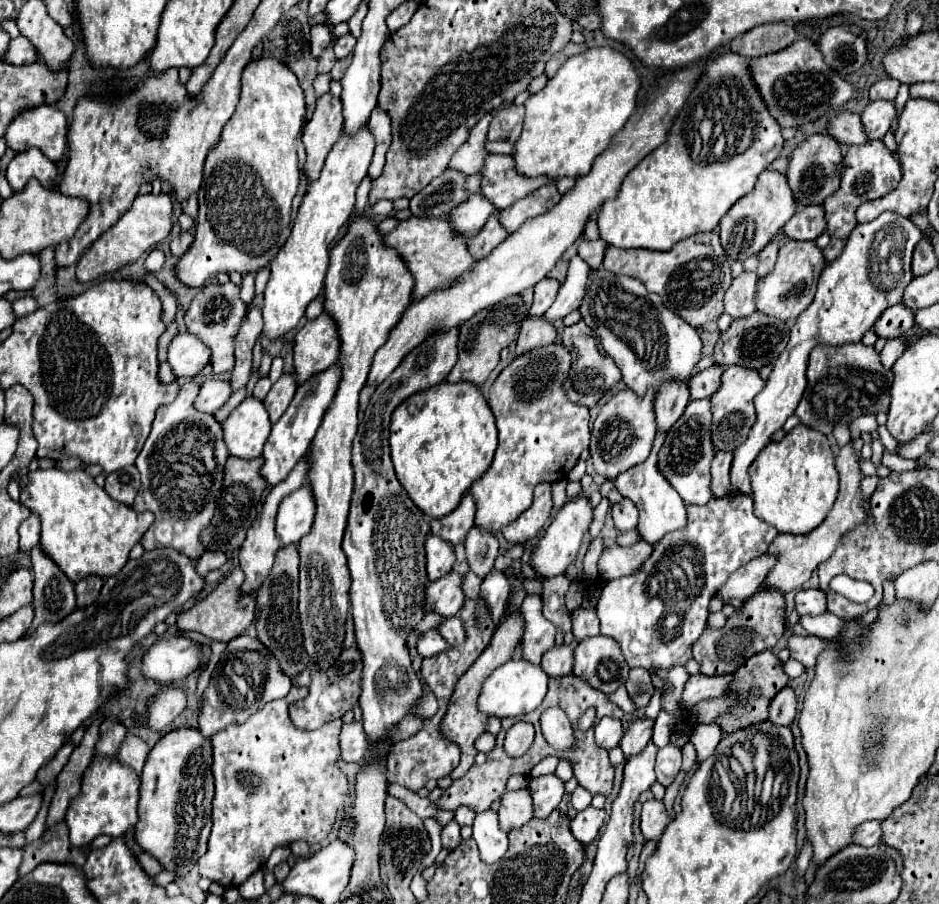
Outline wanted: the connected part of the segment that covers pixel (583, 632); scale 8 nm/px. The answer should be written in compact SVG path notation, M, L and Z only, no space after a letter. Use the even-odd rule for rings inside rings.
M577 609L573 615L573 635L577 641L599 635L599 617L595 609Z

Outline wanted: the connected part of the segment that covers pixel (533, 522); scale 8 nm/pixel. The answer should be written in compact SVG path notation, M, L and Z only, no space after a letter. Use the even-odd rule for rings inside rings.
M541 483L535 487L535 499L533 505L521 513L511 525L503 529L503 535L509 543L525 543L529 539L535 539L537 533L545 527L545 523L551 517L553 501L551 501L551 485Z

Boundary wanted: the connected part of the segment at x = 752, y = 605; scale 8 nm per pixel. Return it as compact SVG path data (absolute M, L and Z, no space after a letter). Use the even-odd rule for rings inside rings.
M755 593L751 595L733 617L727 619L723 629L705 627L699 641L693 645L693 659L701 665L703 675L735 673L751 655L773 649L785 633L785 597L779 593Z

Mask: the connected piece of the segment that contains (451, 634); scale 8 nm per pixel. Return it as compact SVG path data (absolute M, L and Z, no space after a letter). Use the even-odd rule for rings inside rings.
M451 617L451 619L443 619L437 625L437 631L443 635L443 639L449 645L459 645L465 641L465 633L463 633L463 623L459 621L459 617Z

